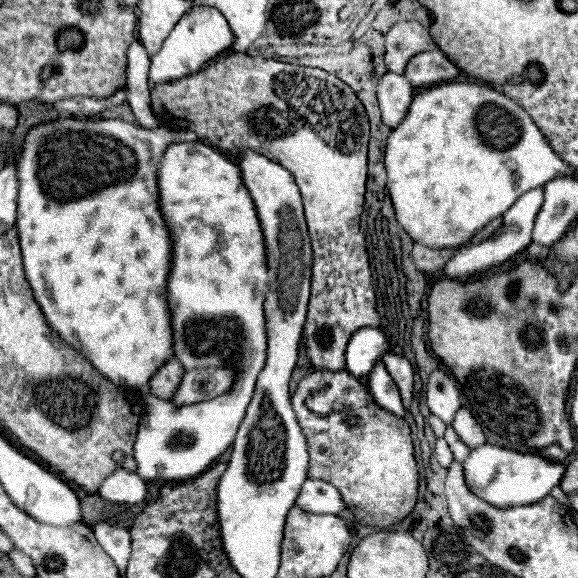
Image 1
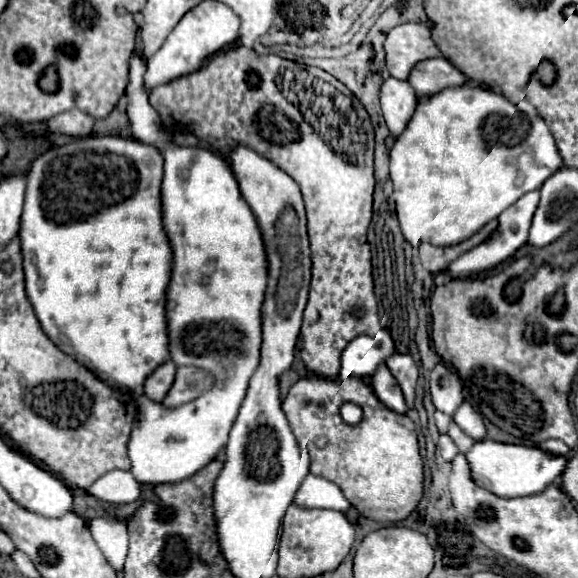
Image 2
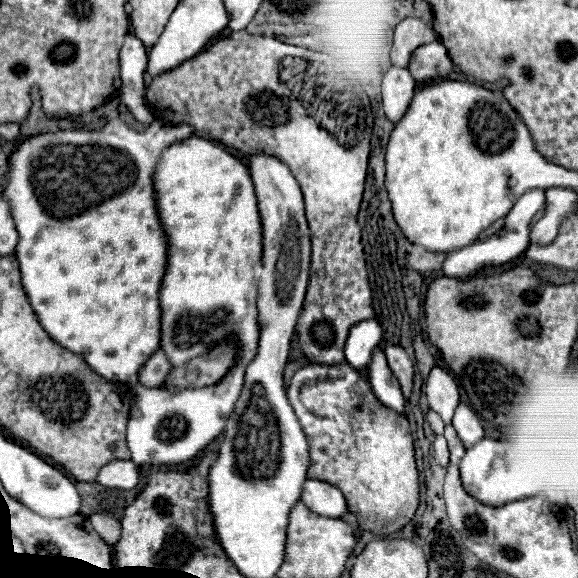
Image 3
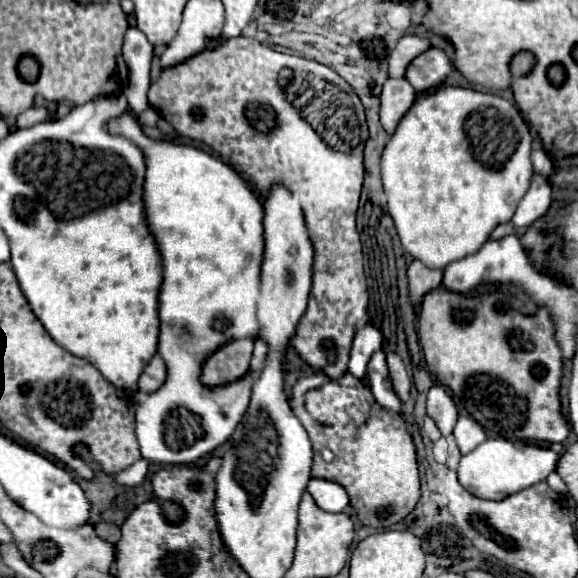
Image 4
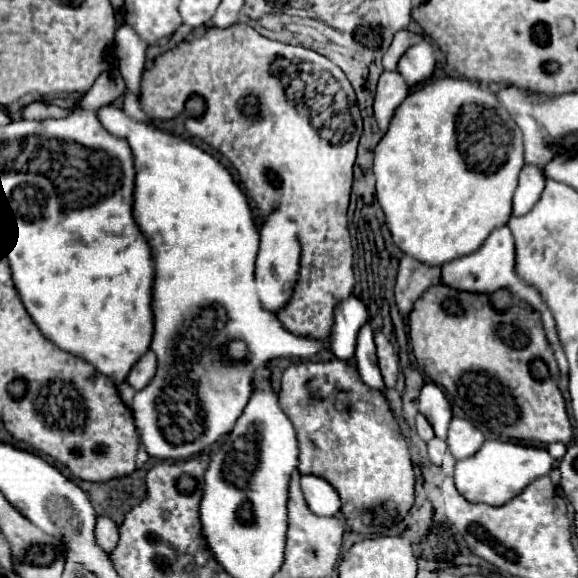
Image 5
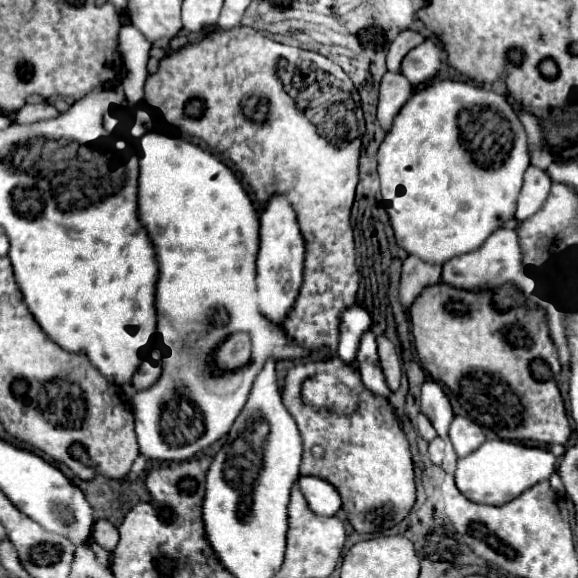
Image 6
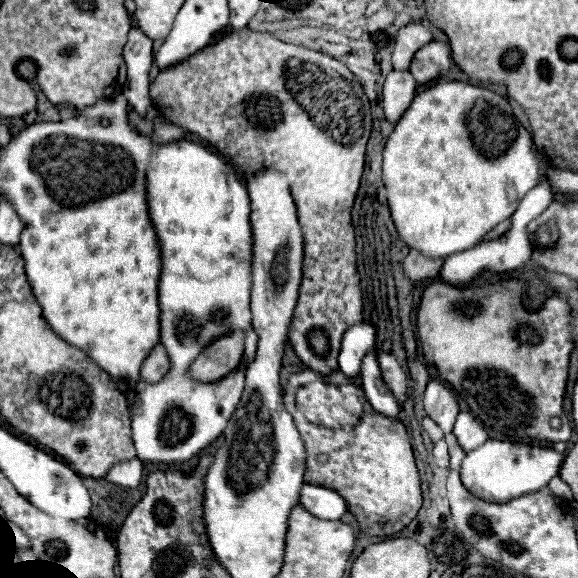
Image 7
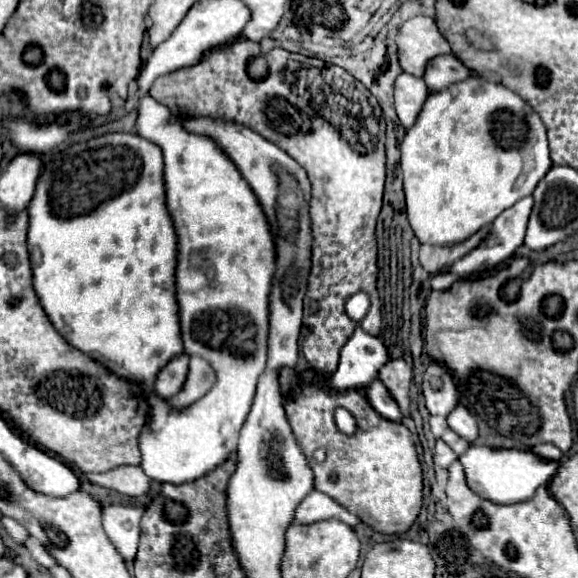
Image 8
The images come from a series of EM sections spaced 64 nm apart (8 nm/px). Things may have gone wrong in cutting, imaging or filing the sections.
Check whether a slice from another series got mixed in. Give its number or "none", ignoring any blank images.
none

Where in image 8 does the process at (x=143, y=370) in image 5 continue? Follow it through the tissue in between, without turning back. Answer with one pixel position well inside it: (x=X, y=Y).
(x=174, y=375)

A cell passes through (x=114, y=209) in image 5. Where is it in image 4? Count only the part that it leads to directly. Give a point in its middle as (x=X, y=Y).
(x=92, y=278)

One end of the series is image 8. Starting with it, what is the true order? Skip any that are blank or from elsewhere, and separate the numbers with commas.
8, 2, 1, 3, 7, 4, 6, 5

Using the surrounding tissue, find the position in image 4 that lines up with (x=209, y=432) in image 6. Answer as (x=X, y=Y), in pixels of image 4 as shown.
(x=212, y=435)

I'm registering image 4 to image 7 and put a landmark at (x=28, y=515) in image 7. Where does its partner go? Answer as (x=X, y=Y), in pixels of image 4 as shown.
(x=20, y=517)

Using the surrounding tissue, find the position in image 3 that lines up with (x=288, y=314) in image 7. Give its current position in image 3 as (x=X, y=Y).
(x=293, y=308)

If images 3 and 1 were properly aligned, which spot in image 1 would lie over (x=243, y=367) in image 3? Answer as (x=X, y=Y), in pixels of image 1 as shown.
(x=253, y=375)

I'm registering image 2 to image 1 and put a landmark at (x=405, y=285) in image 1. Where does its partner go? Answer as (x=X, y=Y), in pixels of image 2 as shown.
(x=408, y=285)

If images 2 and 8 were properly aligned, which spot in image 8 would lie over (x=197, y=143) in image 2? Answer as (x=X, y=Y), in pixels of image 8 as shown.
(x=197, y=129)

